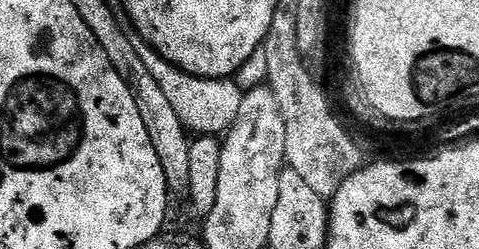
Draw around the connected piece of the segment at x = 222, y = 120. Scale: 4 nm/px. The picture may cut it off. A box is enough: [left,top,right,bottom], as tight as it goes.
[132,37,244,136]

